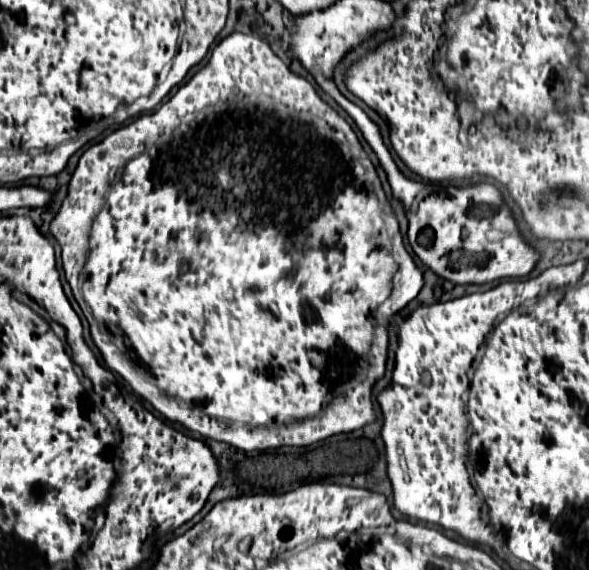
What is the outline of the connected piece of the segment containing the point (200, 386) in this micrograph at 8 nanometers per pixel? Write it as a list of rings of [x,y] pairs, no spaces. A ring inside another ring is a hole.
[[[230,33],[230,35],[228,35],[228,37],[224,37],[224,39],[222,39],[222,41],[220,41],[220,43],[218,43],[218,45],[216,45],[216,47],[214,47],[214,51],[212,51],[212,57],[210,57],[210,61],[208,61],[208,63],[206,63],[206,67],[202,67],[202,69],[200,69],[200,71],[198,71],[198,73],[196,73],[196,75],[194,75],[194,77],[192,77],[192,79],[190,79],[190,81],[188,81],[188,83],[186,83],[186,85],[184,85],[184,87],[180,87],[180,89],[178,89],[178,91],[176,91],[176,95],[172,95],[172,97],[170,97],[170,99],[168,99],[168,101],[166,101],[166,103],[164,103],[164,105],[162,105],[162,107],[160,107],[160,109],[158,109],[158,111],[154,111],[154,113],[146,113],[146,115],[142,115],[142,117],[138,117],[138,119],[136,119],[136,121],[132,121],[132,123],[128,123],[128,125],[122,125],[122,127],[118,127],[118,129],[116,129],[116,131],[112,131],[112,133],[110,133],[110,135],[108,135],[108,137],[106,137],[106,139],[102,139],[102,141],[100,141],[100,143],[94,143],[94,145],[90,145],[90,147],[88,147],[88,149],[86,149],[86,151],[84,151],[84,155],[82,155],[82,157],[80,157],[80,161],[78,161],[78,167],[76,167],[76,171],[74,171],[74,175],[72,175],[72,181],[70,181],[70,189],[68,189],[68,197],[66,197],[66,199],[64,199],[64,203],[62,203],[62,207],[60,207],[60,211],[58,211],[58,215],[56,215],[56,217],[54,217],[54,221],[52,221],[52,225],[50,225],[50,231],[52,231],[52,233],[54,233],[54,237],[56,237],[56,239],[58,239],[58,243],[60,243],[60,247],[62,247],[62,267],[64,267],[64,273],[66,273],[66,279],[68,279],[68,283],[70,283],[70,287],[71,287],[71,290],[72,290],[72,293],[73,293],[73,295],[74,295],[74,297],[75,297],[75,299],[76,299],[76,301],[77,301],[77,302],[78,302],[78,304],[79,304],[79,306],[80,306],[80,307],[81,307],[81,309],[82,309],[82,311],[83,311],[83,313],[84,313],[84,315],[85,315],[85,317],[86,317],[86,319],[87,319],[87,321],[88,321],[88,323],[89,323],[89,328],[90,328],[90,334],[91,334],[91,337],[92,337],[92,340],[93,340],[93,342],[94,342],[94,344],[95,344],[95,345],[96,345],[96,347],[98,347],[98,349],[100,349],[100,353],[102,353],[102,357],[104,357],[104,362],[105,362],[105,365],[108,365],[108,367],[110,367],[110,369],[112,369],[112,371],[116,371],[116,373],[118,373],[118,375],[122,375],[122,377],[124,377],[124,379],[126,379],[126,381],[128,381],[128,383],[130,383],[130,385],[132,385],[132,389],[134,389],[134,391],[136,391],[136,393],[138,393],[138,395],[142,395],[142,397],[144,397],[144,399],[146,399],[146,401],[150,401],[150,403],[152,403],[152,407],[154,407],[154,409],[156,409],[156,411],[160,411],[160,413],[162,413],[162,415],[164,415],[164,417],[166,417],[166,419],[168,419],[168,421],[172,421],[172,423],[180,423],[180,425],[184,425],[184,427],[186,427],[186,429],[190,429],[190,431],[194,431],[194,433],[200,433],[200,435],[204,435],[204,437],[210,437],[210,439],[216,439],[216,441],[224,441],[224,443],[228,443],[228,445],[232,445],[232,447],[240,447],[240,449],[244,449],[244,451],[264,451],[264,449],[276,449],[276,447],[284,447],[284,445],[290,445],[290,447],[306,447],[306,445],[312,445],[312,443],[316,443],[316,441],[322,441],[322,439],[326,439],[326,437],[330,437],[330,435],[336,435],[336,433],[350,433],[350,431],[354,431],[354,429],[360,429],[360,427],[364,427],[364,425],[366,425],[366,423],[370,423],[370,421],[374,421],[374,411],[372,411],[372,401],[370,401],[370,391],[372,391],[372,385],[374,385],[374,383],[376,383],[376,381],[378,381],[378,379],[380,379],[380,377],[382,377],[382,375],[384,375],[384,369],[386,369],[386,351],[388,351],[388,331],[386,331],[386,329],[388,329],[388,323],[390,323],[390,317],[392,317],[392,315],[394,315],[394,313],[396,313],[396,311],[400,311],[400,309],[402,309],[402,307],[404,307],[404,305],[406,305],[406,303],[408,303],[408,299],[414,299],[414,297],[416,297],[416,295],[418,295],[418,291],[420,291],[420,289],[422,289],[422,273],[420,273],[420,269],[418,269],[418,267],[416,267],[416,263],[414,263],[414,261],[412,261],[412,257],[410,257],[410,255],[408,255],[408,253],[406,253],[406,249],[405,249],[405,247],[404,247],[404,244],[403,244],[403,238],[402,238],[402,235],[401,235],[401,233],[400,233],[400,230],[399,230],[399,223],[398,223],[398,220],[397,220],[397,218],[396,218],[396,216],[395,216],[395,214],[394,214],[394,212],[393,212],[393,211],[392,211],[392,209],[391,209],[391,207],[390,207],[390,204],[389,204],[389,200],[388,200],[388,197],[387,197],[387,196],[386,196],[386,194],[385,194],[385,192],[384,192],[384,190],[383,190],[383,188],[382,188],[382,185],[381,185],[381,182],[380,182],[380,180],[379,180],[379,178],[378,178],[378,175],[377,175],[377,173],[376,173],[376,169],[375,169],[375,167],[374,167],[374,165],[372,165],[372,163],[371,163],[371,160],[370,160],[370,159],[368,159],[368,155],[366,155],[366,153],[364,153],[364,149],[362,149],[362,145],[360,145],[360,141],[358,141],[358,137],[357,137],[357,135],[356,135],[356,133],[355,133],[355,131],[354,131],[354,130],[353,130],[353,129],[352,129],[352,127],[350,127],[350,125],[349,125],[349,124],[348,124],[348,123],[347,123],[347,122],[346,122],[346,121],[344,121],[344,119],[342,119],[342,117],[341,117],[341,116],[340,116],[340,115],[339,115],[339,114],[338,114],[338,113],[336,113],[336,111],[334,111],[334,109],[332,109],[332,107],[330,107],[330,105],[326,105],[326,103],[324,103],[324,101],[322,101],[322,99],[320,99],[320,97],[318,97],[318,95],[316,95],[316,91],[314,91],[314,87],[312,87],[312,85],[310,85],[310,83],[308,83],[308,81],[306,81],[306,79],[304,79],[304,77],[300,77],[300,75],[296,75],[296,73],[292,73],[292,71],[290,71],[290,69],[288,69],[288,67],[286,67],[286,65],[284,65],[284,63],[282,63],[282,59],[278,59],[278,57],[276,57],[276,55],[274,55],[274,51],[272,51],[272,49],[270,49],[270,45],[268,45],[268,43],[266,43],[266,41],[264,41],[264,39],[260,39],[260,37],[254,37],[254,35],[246,35],[246,33]],[[268,95],[270,95],[270,97],[274,97],[274,101],[272,101],[272,103],[274,103],[274,107],[270,107],[270,101],[268,101]],[[176,125],[178,125],[178,129],[180,129],[180,131],[178,131],[178,133],[176,133],[176,135],[174,135],[174,137],[172,137],[172,135],[164,135],[164,133],[162,133],[162,135],[160,135],[160,131],[164,131],[164,129],[166,129],[166,127],[176,127]],[[336,147],[338,147],[338,152],[339,152],[339,153],[337,153],[337,154],[339,154],[339,155],[338,155],[338,161],[340,161],[340,157],[341,157],[341,158],[342,158],[342,160],[343,160],[343,161],[344,161],[344,164],[345,164],[345,166],[351,166],[351,167],[350,167],[350,168],[349,168],[349,169],[346,169],[346,170],[345,170],[345,171],[346,171],[346,175],[345,175],[345,176],[344,176],[344,177],[345,177],[345,179],[344,179],[344,181],[345,181],[345,182],[348,182],[348,183],[346,183],[346,185],[345,185],[345,187],[344,187],[344,188],[343,188],[343,189],[342,189],[342,191],[331,191],[331,189],[330,189],[330,187],[328,187],[328,186],[330,186],[330,185],[329,185],[329,184],[328,184],[328,183],[330,183],[330,181],[328,181],[328,180],[324,180],[324,181],[322,181],[322,182],[321,182],[321,185],[320,185],[320,188],[321,188],[321,189],[320,189],[320,190],[321,190],[321,191],[314,191],[314,187],[312,187],[312,179],[310,179],[310,175],[322,175],[322,174],[329,174],[329,171],[332,171],[332,167],[334,167],[334,165],[336,165],[336,156],[337,156],[337,155],[336,155],[336,151],[334,151],[334,149],[336,149]],[[132,155],[138,155],[138,157],[140,157],[140,155],[148,155],[148,161],[146,161],[146,159],[144,159],[144,161],[142,161],[142,163],[140,163],[140,167],[138,167],[138,163],[136,163],[136,159],[138,159],[138,157],[134,157],[134,159],[132,159]],[[355,182],[364,182],[364,183],[362,183],[362,186],[361,186],[361,187],[359,187],[359,188],[358,188],[358,189],[357,189],[357,186],[355,186]],[[80,267],[84,267],[84,283],[80,283]]]

